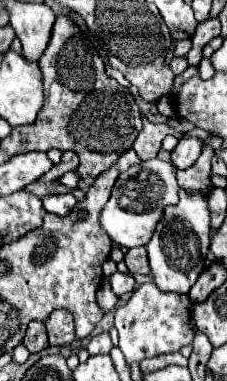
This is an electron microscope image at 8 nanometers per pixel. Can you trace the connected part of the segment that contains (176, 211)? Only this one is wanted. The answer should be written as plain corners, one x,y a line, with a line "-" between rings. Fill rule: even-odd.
185,190
179,192
179,204
167,208
155,236
147,244
149,266
153,272
153,280
161,292
175,292
187,294
189,288
197,282
199,274
205,270
205,258
209,254
211,242
211,228
207,216
207,198
199,194
187,194

